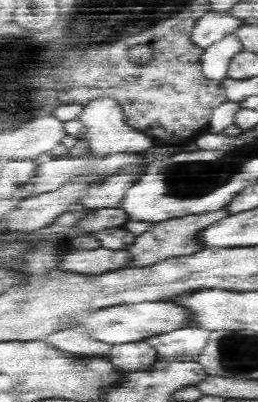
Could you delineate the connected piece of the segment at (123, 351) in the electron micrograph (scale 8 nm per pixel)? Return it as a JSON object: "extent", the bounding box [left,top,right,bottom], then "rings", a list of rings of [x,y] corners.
{"extent":[110,341,159,373],"rings":[[[146,341],[115,344],[110,349],[110,358],[130,373],[143,371],[146,366],[159,360],[156,347]]]}

